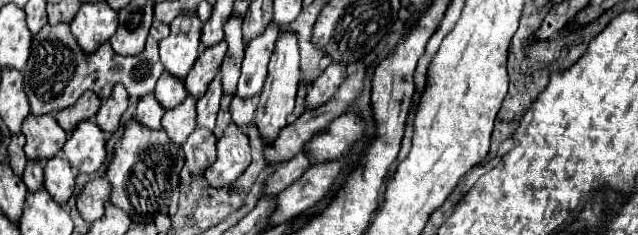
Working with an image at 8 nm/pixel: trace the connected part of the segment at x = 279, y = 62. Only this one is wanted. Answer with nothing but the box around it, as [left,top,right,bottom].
[255,33,301,147]

